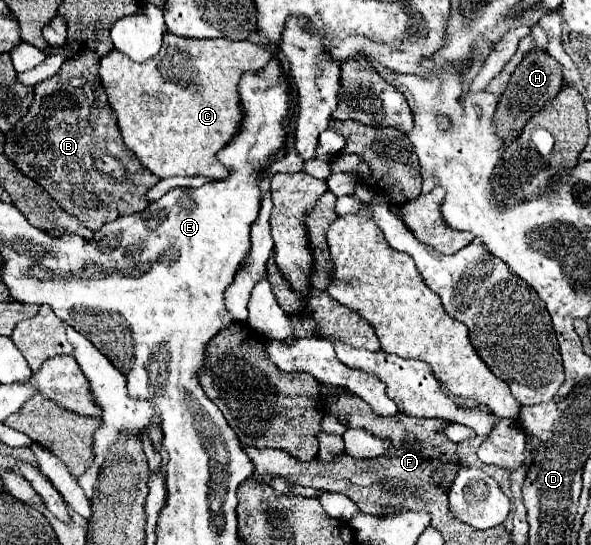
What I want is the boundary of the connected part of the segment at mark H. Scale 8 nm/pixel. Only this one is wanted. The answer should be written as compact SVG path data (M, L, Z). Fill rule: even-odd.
M531 49L513 71L511 81L499 101L495 113L495 121L499 123L499 135L503 135L503 139L515 139L519 131L523 131L527 119L531 119L531 115L539 111L539 107L543 107L547 99L553 99L559 93L559 87L563 87L563 67L545 51Z

